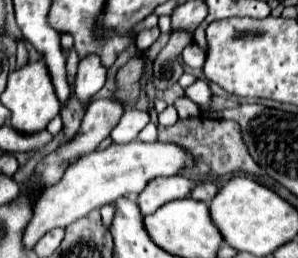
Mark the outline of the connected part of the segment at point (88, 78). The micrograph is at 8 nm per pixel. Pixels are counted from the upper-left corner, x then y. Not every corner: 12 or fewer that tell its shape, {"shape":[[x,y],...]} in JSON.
{"shape":[[96,55],[80,61],[74,93],[80,103],[102,89],[106,69]]}

